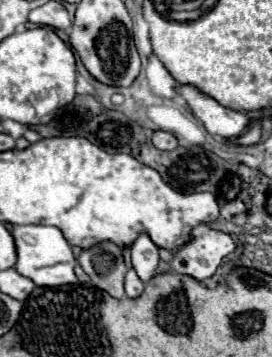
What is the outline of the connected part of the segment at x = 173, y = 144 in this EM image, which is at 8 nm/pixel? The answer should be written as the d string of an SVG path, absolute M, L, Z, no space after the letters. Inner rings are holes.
M156 131L152 137L152 143L158 149L176 149L178 147L178 139L168 131Z

